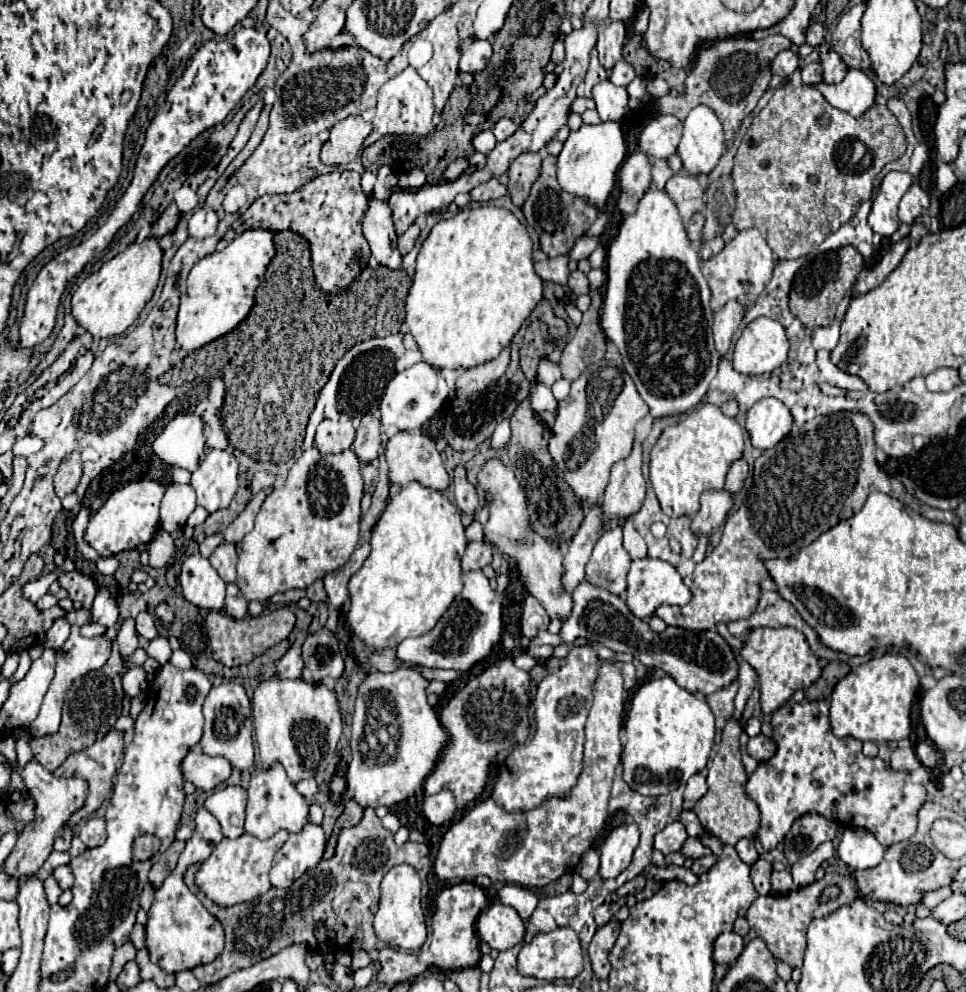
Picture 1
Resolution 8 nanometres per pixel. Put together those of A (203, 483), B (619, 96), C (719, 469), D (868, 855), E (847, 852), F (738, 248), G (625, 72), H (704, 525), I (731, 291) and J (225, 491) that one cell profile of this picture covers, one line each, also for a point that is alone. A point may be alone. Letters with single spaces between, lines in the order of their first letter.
A J
B
C
D E
F I
G
H

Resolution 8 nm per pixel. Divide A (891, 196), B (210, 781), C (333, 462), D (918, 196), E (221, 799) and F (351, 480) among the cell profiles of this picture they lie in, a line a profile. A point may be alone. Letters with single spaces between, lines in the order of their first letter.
A
B
C F
D
E

